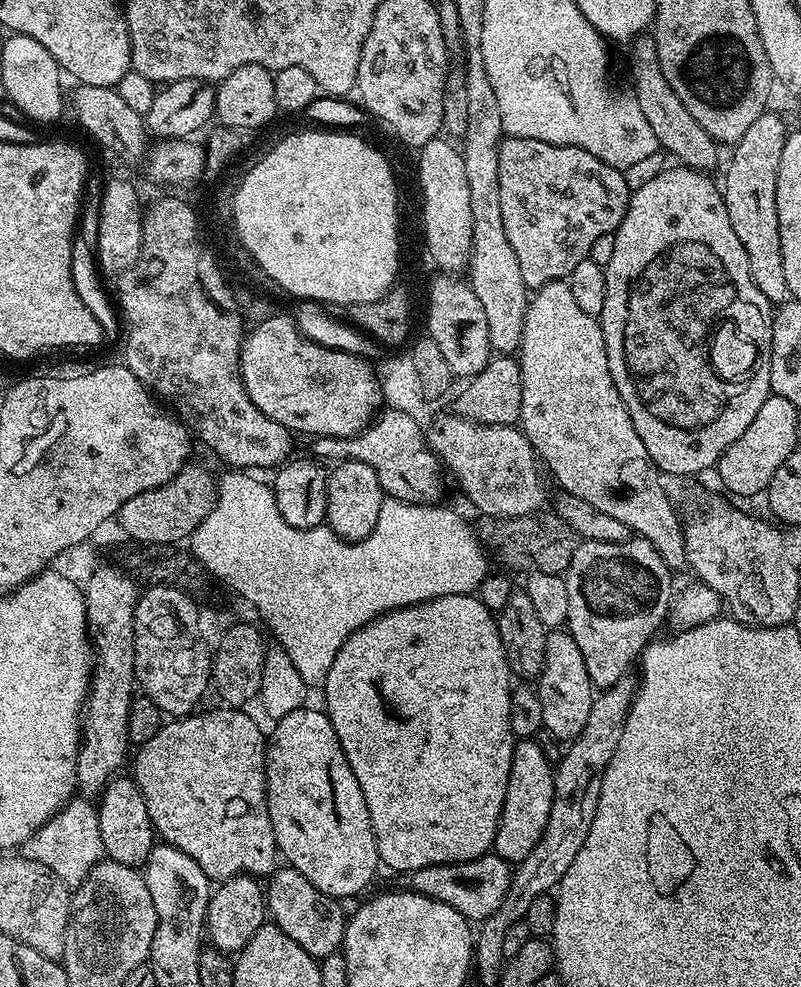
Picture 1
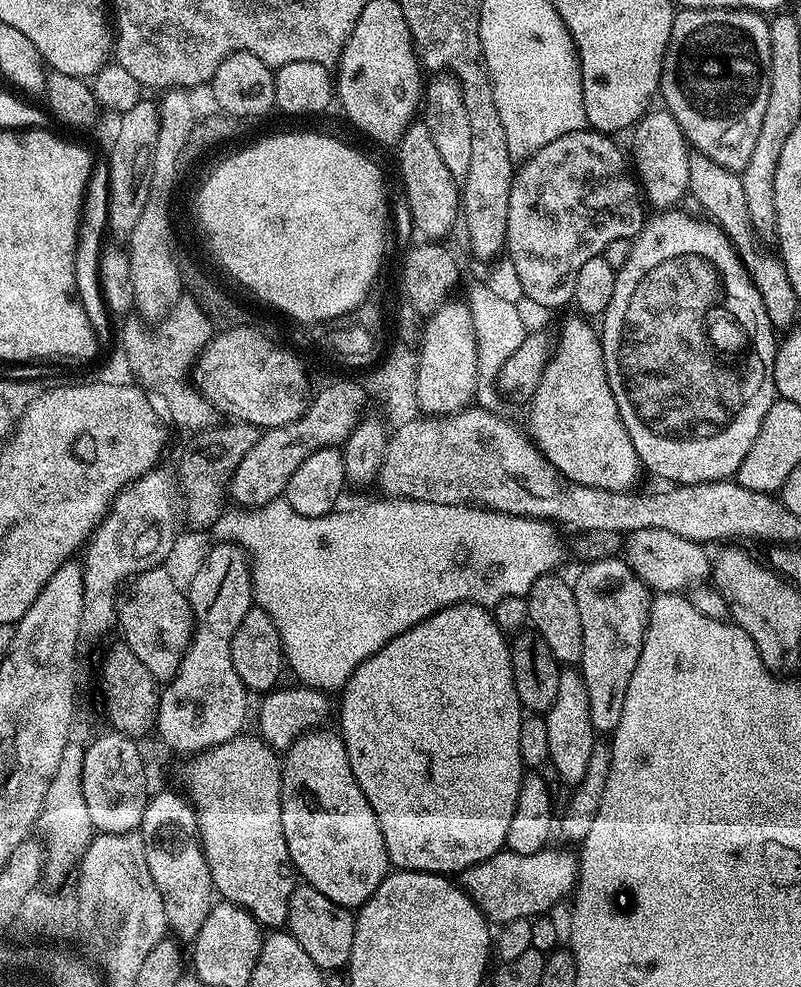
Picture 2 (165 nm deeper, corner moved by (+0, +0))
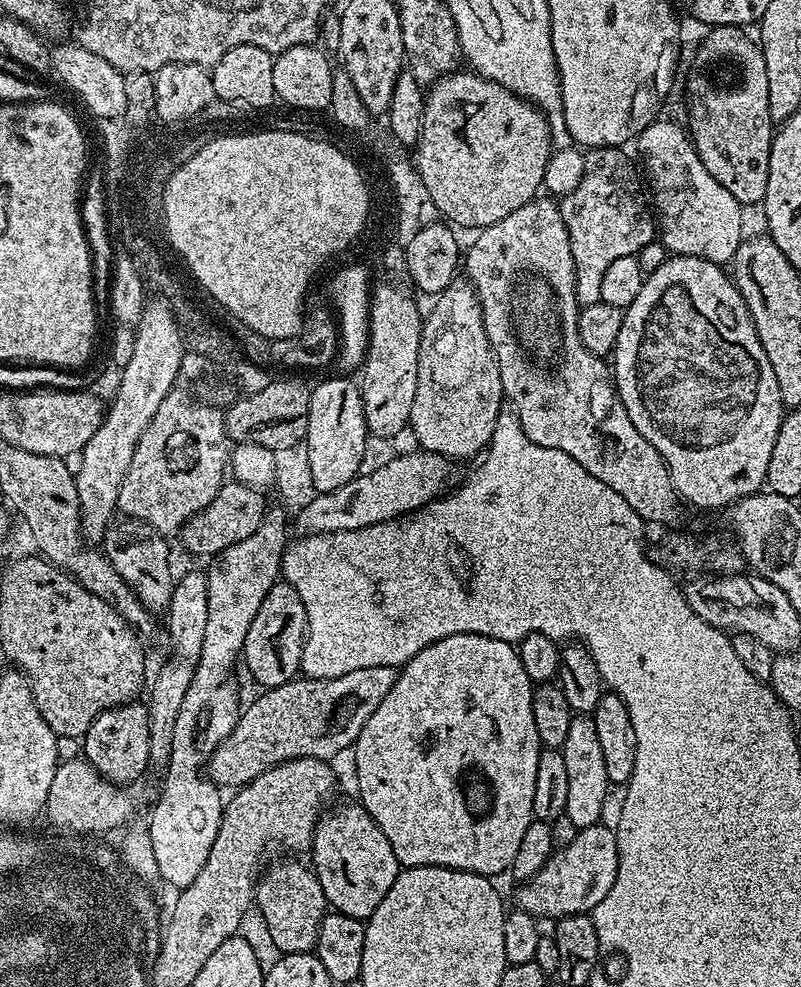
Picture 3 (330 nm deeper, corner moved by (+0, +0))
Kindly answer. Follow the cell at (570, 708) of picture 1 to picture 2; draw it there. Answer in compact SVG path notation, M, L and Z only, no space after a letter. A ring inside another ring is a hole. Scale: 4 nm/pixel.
M561 671L558 678L558 698L546 713L546 734L550 734L550 768L568 786L579 786L586 778L586 766L590 766L590 754L598 747L598 734L590 722L590 694L586 694L586 682L579 671Z

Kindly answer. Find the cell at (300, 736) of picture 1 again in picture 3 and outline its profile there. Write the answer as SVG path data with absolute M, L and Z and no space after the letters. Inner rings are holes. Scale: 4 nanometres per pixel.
M353 802L330 808L316 822L310 868L316 873L328 903L335 911L353 916L355 920L367 921L368 916L378 910L378 902L386 898L386 890L394 886L402 866L394 850L390 850L386 834L382 834L363 804Z

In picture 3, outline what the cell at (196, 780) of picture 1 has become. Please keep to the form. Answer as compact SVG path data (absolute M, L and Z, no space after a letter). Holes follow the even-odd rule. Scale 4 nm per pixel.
M292 858L269 863L266 871L257 879L254 908L260 911L264 928L277 948L277 953L312 952L316 946L316 932L330 905L316 873L288 859Z

